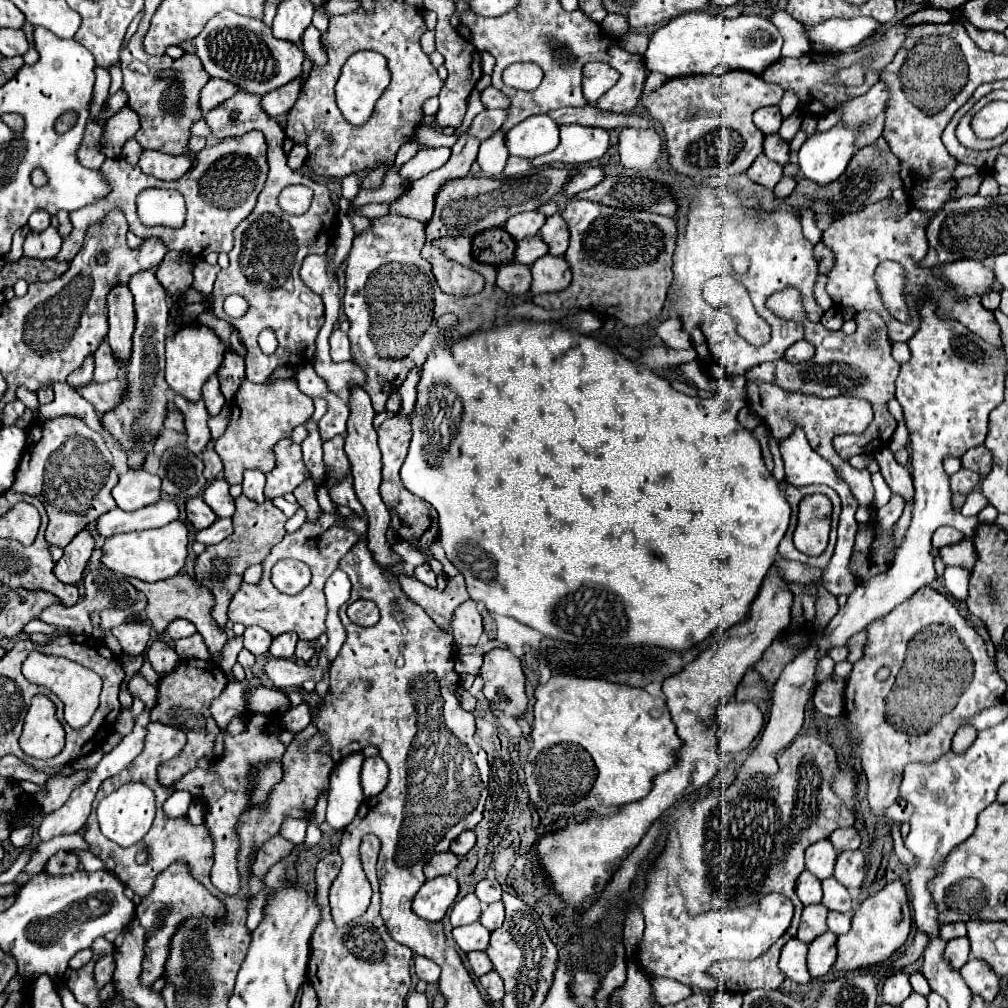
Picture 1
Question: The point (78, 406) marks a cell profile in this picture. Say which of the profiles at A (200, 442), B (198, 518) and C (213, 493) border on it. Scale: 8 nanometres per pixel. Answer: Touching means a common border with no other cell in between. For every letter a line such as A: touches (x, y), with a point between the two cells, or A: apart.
A: apart
B: apart
C: apart

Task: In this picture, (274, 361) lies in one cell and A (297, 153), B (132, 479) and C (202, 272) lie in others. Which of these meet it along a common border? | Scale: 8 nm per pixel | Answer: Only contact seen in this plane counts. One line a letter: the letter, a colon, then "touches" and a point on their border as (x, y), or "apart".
A: touches (290, 166)
B: apart
C: touches (214, 281)

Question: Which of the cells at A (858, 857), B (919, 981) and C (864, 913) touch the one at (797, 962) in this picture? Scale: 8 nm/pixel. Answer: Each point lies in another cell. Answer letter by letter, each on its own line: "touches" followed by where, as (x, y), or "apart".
A: apart
B: apart
C: apart

